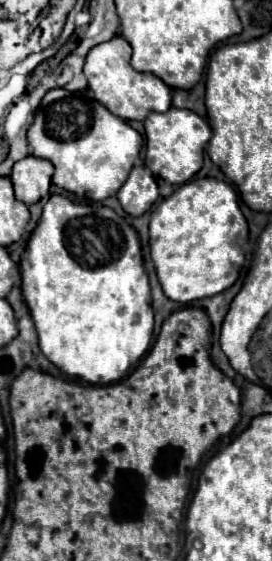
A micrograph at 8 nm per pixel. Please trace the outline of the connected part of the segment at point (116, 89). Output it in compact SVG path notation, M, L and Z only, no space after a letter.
M113 36L109 42L95 46L87 54L83 72L95 100L123 120L145 120L149 112L167 112L171 108L171 88L163 80L157 80L157 76L133 70L129 60L131 48L129 42L121 36Z

